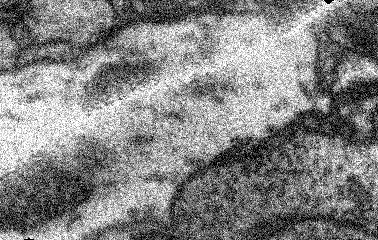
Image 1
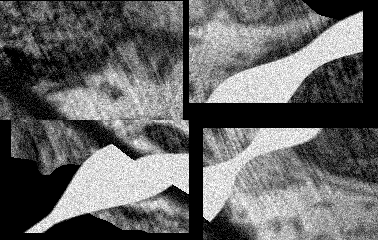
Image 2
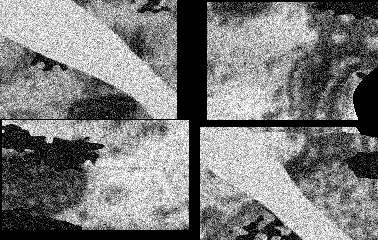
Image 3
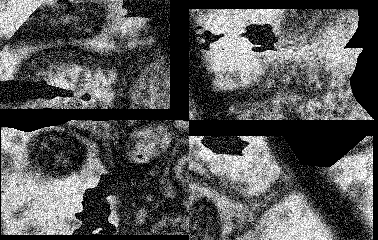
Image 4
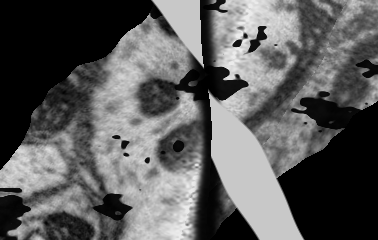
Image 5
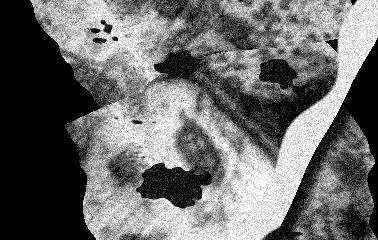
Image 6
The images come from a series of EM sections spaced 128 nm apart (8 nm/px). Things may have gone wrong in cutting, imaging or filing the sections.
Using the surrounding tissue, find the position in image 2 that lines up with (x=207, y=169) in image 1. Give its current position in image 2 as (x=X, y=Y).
(x=177, y=67)

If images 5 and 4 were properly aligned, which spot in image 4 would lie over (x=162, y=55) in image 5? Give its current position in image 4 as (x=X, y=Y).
(x=19, y=158)

